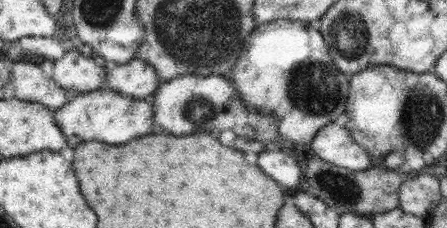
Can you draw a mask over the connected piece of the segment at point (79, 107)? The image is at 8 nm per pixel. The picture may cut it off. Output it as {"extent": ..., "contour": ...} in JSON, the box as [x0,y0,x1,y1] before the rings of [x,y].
{"extent":[52,86,154,149],"contour":[[[107,86],[76,95],[74,99],[66,101],[65,106],[53,112],[52,117],[67,140],[68,147],[73,149],[85,141],[99,141],[111,145],[129,143],[135,137],[149,134],[154,121],[152,105],[148,99],[123,96]]]}

